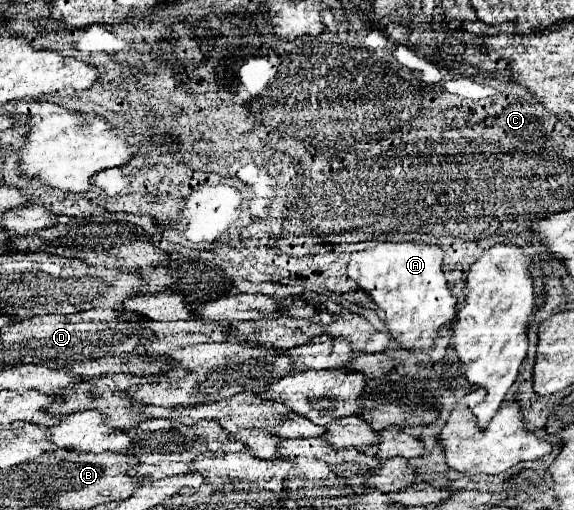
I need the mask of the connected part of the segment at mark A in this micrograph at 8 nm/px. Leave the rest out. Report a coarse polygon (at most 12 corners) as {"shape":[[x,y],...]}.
{"shape":[[376,243],[348,275],[400,349],[428,353],[456,315],[442,249]]}

